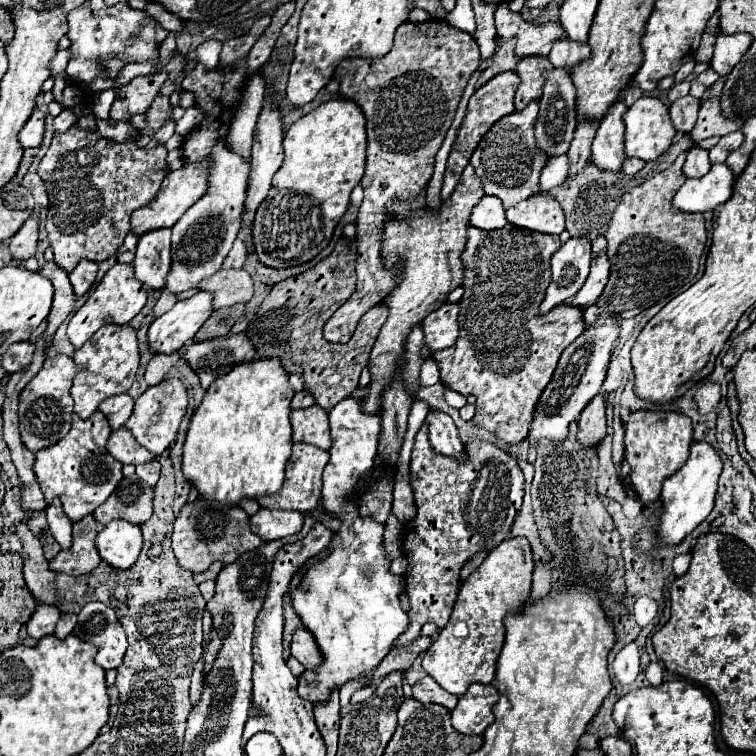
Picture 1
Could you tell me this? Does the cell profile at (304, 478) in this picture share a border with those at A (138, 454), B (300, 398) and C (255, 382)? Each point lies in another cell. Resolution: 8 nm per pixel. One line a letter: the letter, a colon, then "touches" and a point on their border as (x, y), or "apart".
A: apart
B: apart
C: touches (284, 475)

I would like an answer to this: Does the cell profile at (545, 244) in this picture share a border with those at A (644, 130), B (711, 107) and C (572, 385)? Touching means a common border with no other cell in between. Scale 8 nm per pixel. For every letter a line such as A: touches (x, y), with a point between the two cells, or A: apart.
A: apart
B: apart
C: touches (551, 378)

